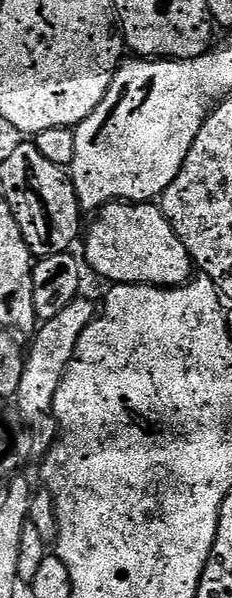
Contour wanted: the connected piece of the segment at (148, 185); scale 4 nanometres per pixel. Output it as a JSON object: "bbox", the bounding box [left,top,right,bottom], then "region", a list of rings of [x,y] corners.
{"bbox":[68,56,208,212],"region":[[[137,56],[131,57],[131,59],[131,62],[126,60],[119,65],[117,72],[114,73],[112,84],[104,96],[104,100],[100,100],[100,104],[92,112],[92,116],[88,116],[74,130],[75,158],[68,167],[68,173],[71,182],[74,184],[79,207],[86,212],[97,212],[110,202],[148,202],[161,199],[162,193],[168,188],[168,184],[172,184],[172,180],[176,180],[176,176],[182,170],[184,160],[188,156],[188,152],[192,148],[200,128],[206,123],[206,115],[208,113],[206,90],[202,87],[202,82],[198,79],[197,72],[194,71],[195,63],[193,61],[151,60]]]}

